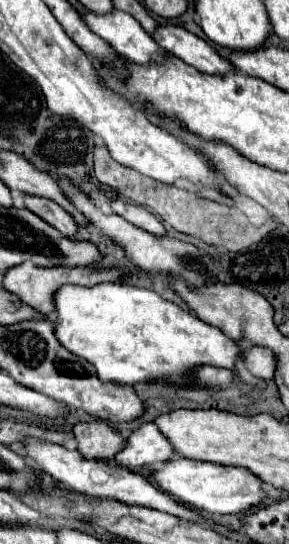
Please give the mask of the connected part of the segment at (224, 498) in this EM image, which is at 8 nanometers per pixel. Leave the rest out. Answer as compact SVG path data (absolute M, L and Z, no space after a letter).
M178 456L160 464L152 478L168 494L206 514L244 514L266 498L266 492L260 486L262 480L242 466L222 466Z

